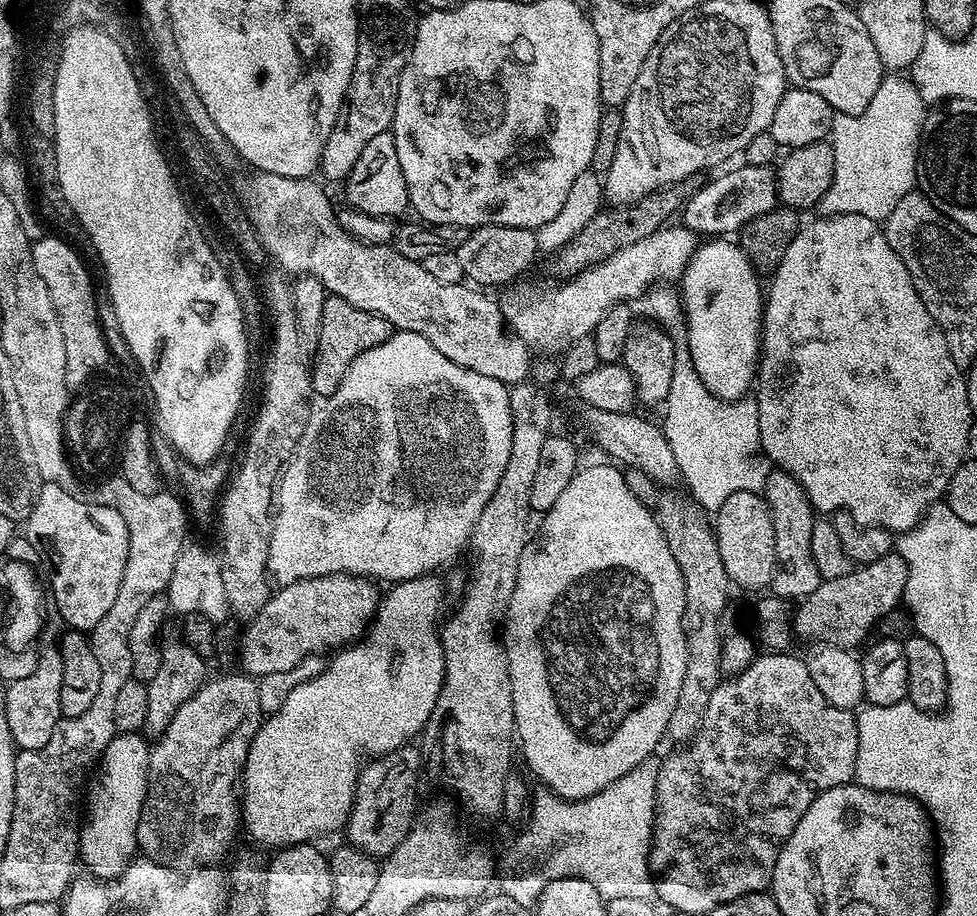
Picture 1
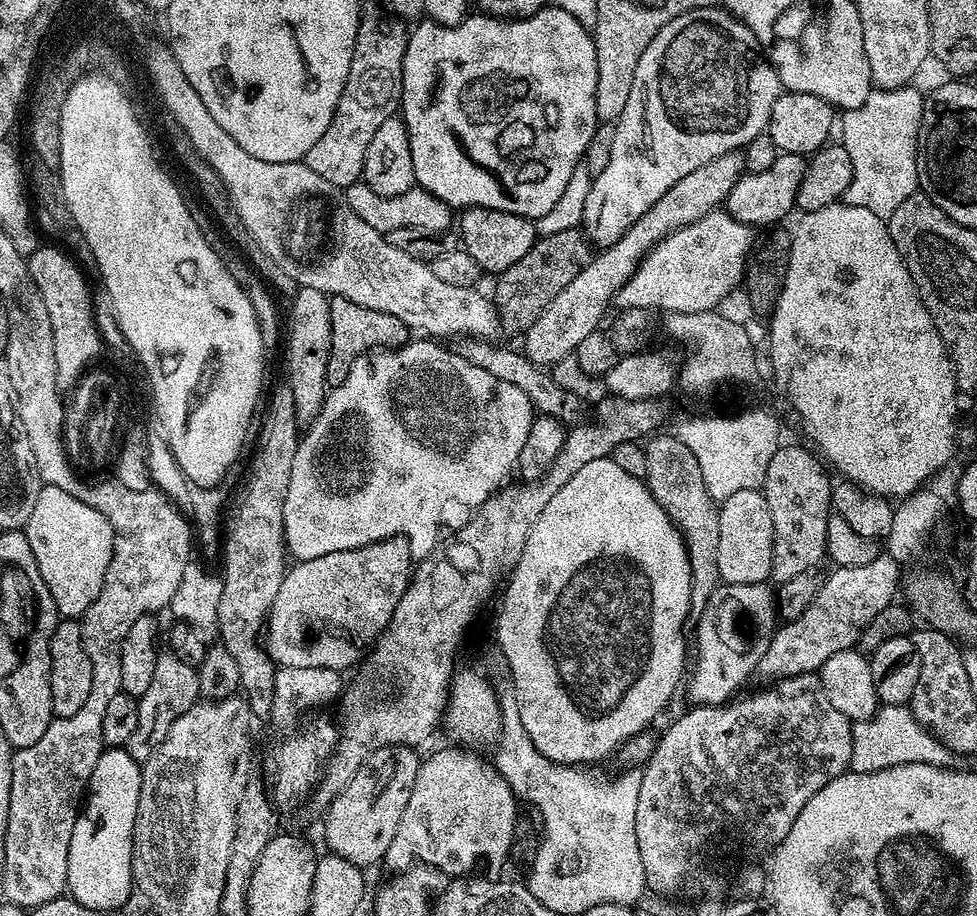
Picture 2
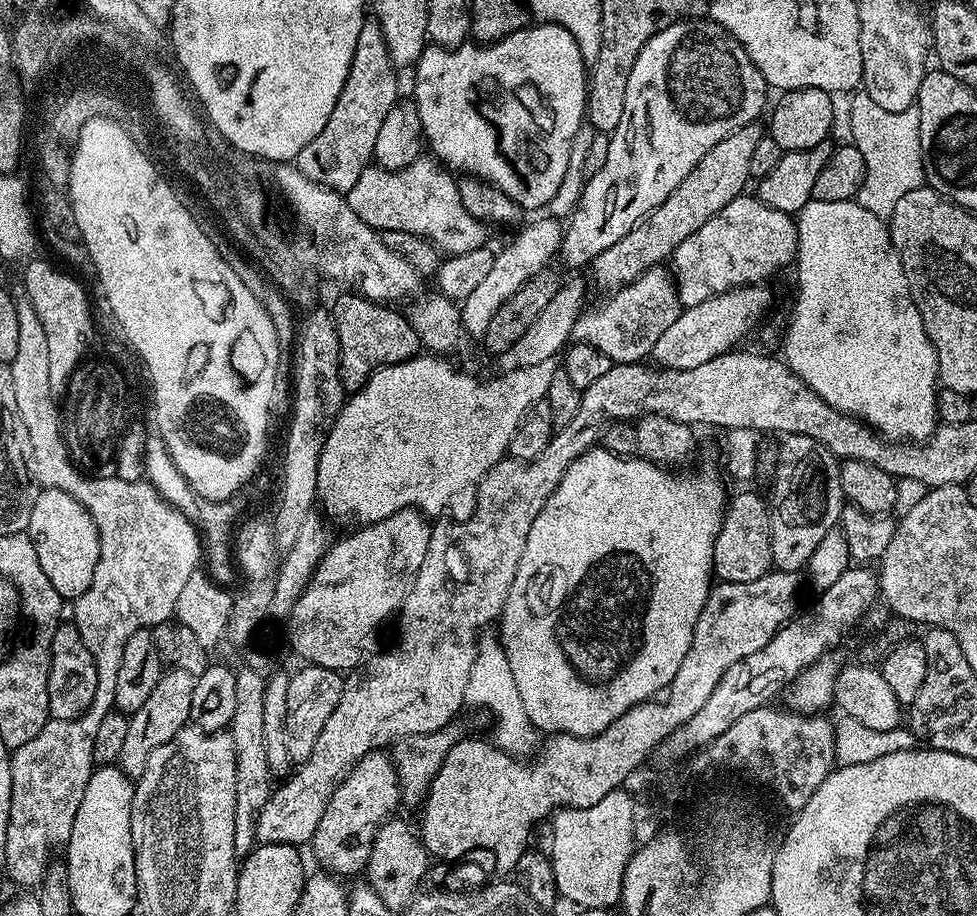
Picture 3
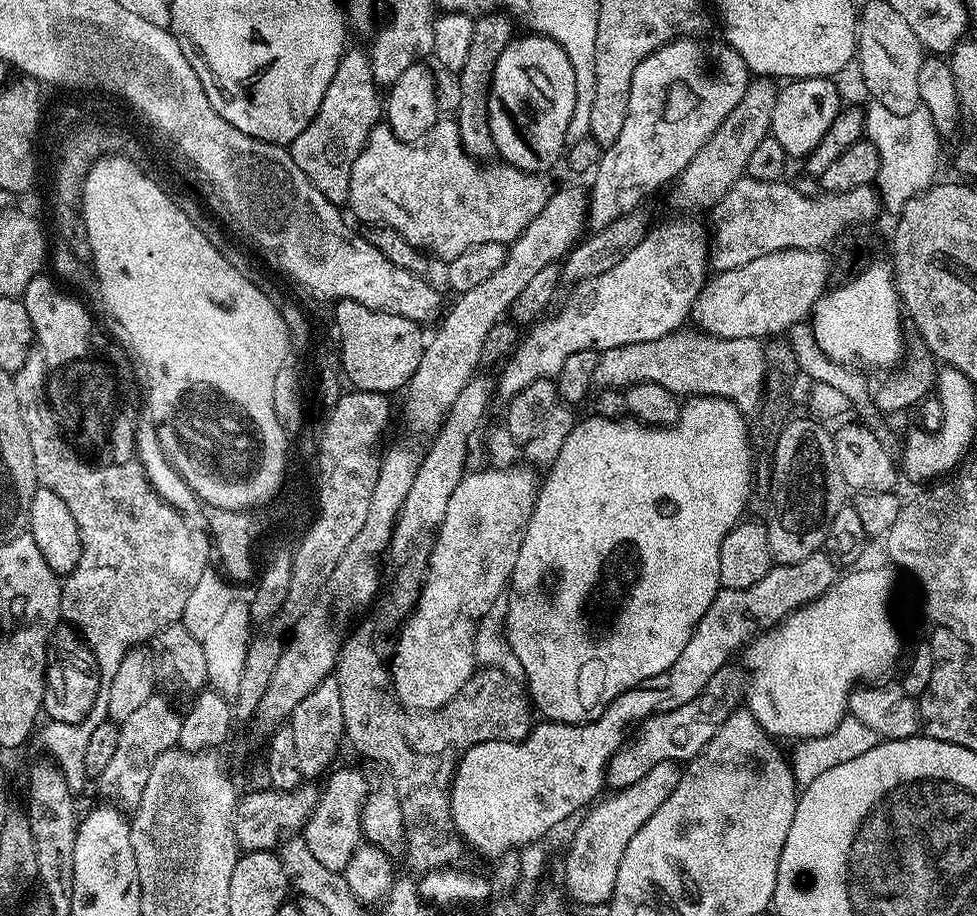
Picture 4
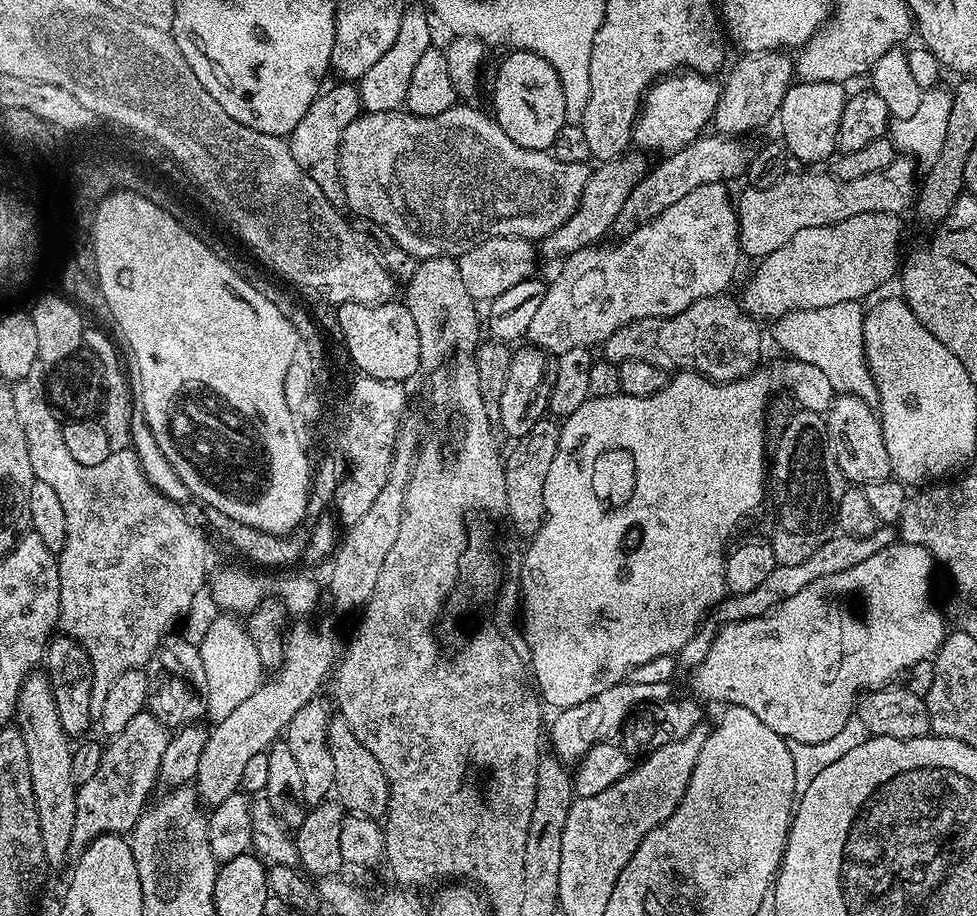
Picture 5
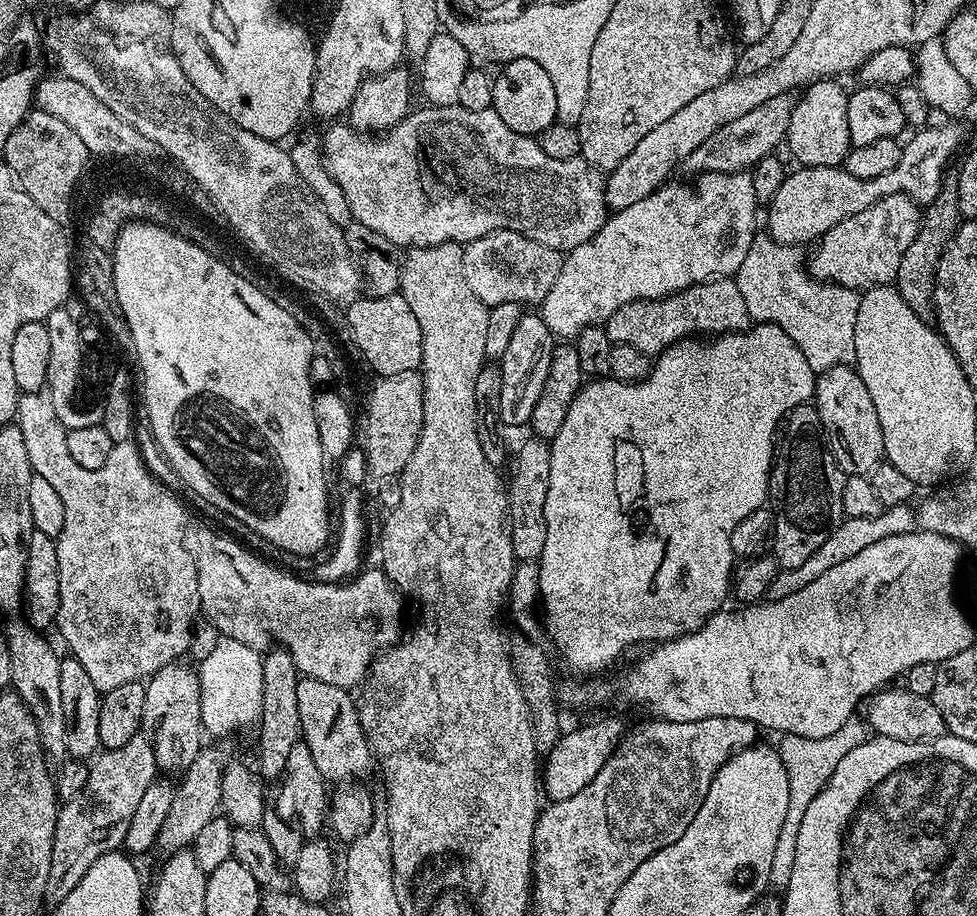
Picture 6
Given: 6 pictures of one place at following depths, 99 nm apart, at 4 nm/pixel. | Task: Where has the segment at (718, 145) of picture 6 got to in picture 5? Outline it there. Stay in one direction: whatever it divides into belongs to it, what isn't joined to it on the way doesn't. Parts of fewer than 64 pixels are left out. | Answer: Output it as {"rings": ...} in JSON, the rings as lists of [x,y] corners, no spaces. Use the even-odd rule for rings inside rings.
{"rings":[[[704,134],[696,137],[682,150],[665,155],[657,165],[654,164],[643,179],[630,192],[630,197],[622,210],[615,216],[611,229],[618,236],[625,236],[635,228],[652,221],[662,211],[674,206],[681,198],[696,190],[699,186],[710,184],[731,183],[732,180],[747,173],[748,161],[751,159],[751,149],[747,148],[743,139],[719,134]]]}

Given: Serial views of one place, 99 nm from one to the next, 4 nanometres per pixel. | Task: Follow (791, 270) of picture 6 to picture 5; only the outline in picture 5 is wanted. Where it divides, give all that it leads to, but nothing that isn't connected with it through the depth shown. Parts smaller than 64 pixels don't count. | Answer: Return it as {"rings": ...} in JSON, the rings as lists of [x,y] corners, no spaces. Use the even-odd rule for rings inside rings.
{"rings":[[[858,300],[838,302],[834,306],[814,310],[788,312],[776,317],[771,325],[772,336],[785,357],[818,366],[818,370],[830,378],[833,393],[857,396],[876,406],[879,392],[868,368],[868,359],[864,356],[864,314],[865,309]]]}

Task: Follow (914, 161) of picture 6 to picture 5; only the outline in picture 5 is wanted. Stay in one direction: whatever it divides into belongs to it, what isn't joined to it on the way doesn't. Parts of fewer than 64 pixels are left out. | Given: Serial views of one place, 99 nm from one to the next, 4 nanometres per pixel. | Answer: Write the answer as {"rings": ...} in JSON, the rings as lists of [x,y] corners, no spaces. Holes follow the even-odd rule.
{"rings":[[[897,158],[886,166],[886,170],[878,170],[875,174],[866,174],[863,178],[850,178],[849,180],[838,180],[831,174],[819,176],[816,170],[793,171],[783,176],[774,186],[765,188],[745,187],[740,200],[735,201],[736,217],[740,227],[740,250],[745,257],[756,256],[763,258],[769,256],[778,246],[786,246],[798,230],[810,230],[827,224],[837,224],[846,218],[854,218],[854,214],[870,214],[871,212],[890,212],[893,214],[903,213],[903,208],[911,209],[918,195],[918,172],[917,165],[908,158]]]}

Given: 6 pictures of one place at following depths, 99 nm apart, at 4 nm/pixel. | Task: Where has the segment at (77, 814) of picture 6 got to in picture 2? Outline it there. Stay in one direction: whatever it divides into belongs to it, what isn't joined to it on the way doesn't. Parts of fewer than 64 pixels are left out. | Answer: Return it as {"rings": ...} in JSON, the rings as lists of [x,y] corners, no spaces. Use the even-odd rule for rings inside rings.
{"rings":[[[171,650],[159,653],[154,662],[154,675],[146,694],[138,698],[138,727],[134,734],[130,734],[130,742],[127,744],[128,753],[138,761],[146,761],[151,758],[153,751],[162,742],[166,742],[166,734],[170,734],[170,726],[190,710],[201,699],[198,686],[198,674],[195,668],[186,666],[182,658],[178,658]]]}

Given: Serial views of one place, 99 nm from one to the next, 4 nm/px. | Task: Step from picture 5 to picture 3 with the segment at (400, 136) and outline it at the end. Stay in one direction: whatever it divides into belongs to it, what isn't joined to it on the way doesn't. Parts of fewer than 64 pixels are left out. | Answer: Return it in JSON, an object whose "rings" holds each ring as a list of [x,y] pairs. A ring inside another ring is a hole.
{"rings":[[[421,158],[396,172],[370,166],[362,170],[362,178],[354,182],[352,189],[346,193],[346,199],[350,210],[354,210],[354,214],[358,214],[358,218],[370,227],[380,232],[406,230],[433,240],[441,253],[457,256],[485,247],[486,240],[485,225],[475,220],[462,204],[460,184],[455,178],[447,167],[432,158]]]}

